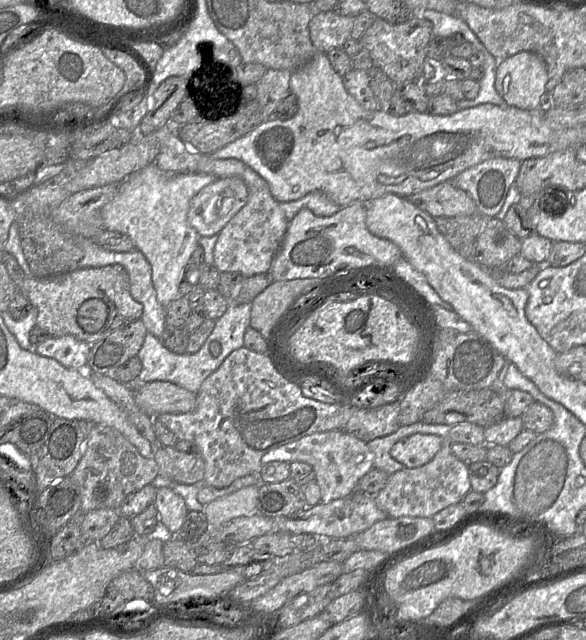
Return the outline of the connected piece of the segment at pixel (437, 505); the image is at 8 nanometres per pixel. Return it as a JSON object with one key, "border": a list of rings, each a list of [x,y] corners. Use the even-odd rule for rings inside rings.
{"border":[[[448,434],[447,438],[443,438],[443,445],[441,449],[437,452],[437,454],[434,456],[434,458],[429,461],[427,464],[417,467],[417,468],[404,468],[402,470],[399,470],[389,476],[389,479],[383,489],[379,491],[379,493],[375,496],[376,504],[380,509],[385,511],[389,517],[402,517],[402,516],[409,516],[409,517],[431,517],[434,516],[437,512],[441,511],[442,509],[456,503],[460,503],[464,496],[471,490],[471,481],[470,481],[470,475],[469,475],[469,467],[460,461],[454,454],[451,452],[450,449],[451,442],[448,440]]]}

